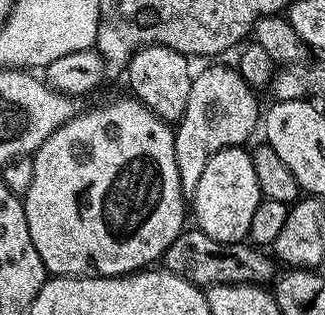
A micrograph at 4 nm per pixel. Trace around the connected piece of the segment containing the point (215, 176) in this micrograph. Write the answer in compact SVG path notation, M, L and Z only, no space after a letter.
M244 146L228 147L215 153L203 168L199 185L195 185L195 193L191 197L191 215L197 218L196 230L207 233L207 237L215 241L239 243L248 240L252 217L263 198L253 156L245 150Z

